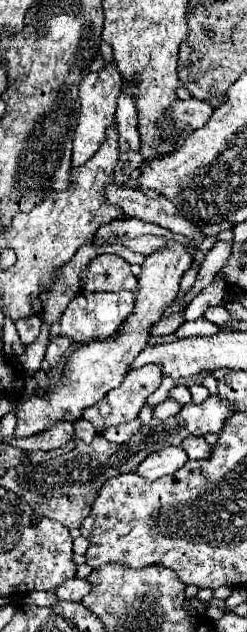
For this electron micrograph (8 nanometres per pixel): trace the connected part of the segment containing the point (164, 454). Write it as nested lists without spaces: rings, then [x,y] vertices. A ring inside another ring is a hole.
[[[164,447],[156,453],[150,453],[138,467],[138,473],[150,481],[160,479],[164,475],[170,475],[178,471],[188,461],[186,451],[182,447]]]

